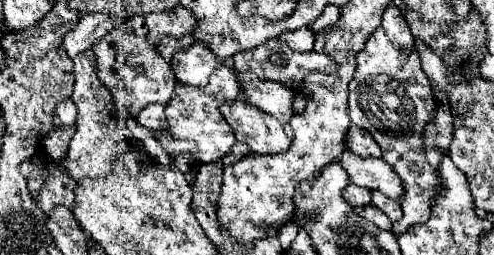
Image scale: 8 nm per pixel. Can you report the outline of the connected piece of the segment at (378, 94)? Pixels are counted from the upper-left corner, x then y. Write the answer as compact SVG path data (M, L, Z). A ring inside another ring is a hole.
M382 27L370 35L370 39L366 41L366 49L358 53L356 61L358 67L348 87L348 115L354 125L372 125L370 131L376 143L382 147L384 161L388 161L404 181L406 193L400 199L404 217L392 227L392 233L398 237L412 225L430 219L432 197L438 195L442 187L438 169L432 167L424 157L422 143L422 133L436 115L436 101L428 77L422 71L418 51L414 49L410 55L404 55L402 49L388 41Z

